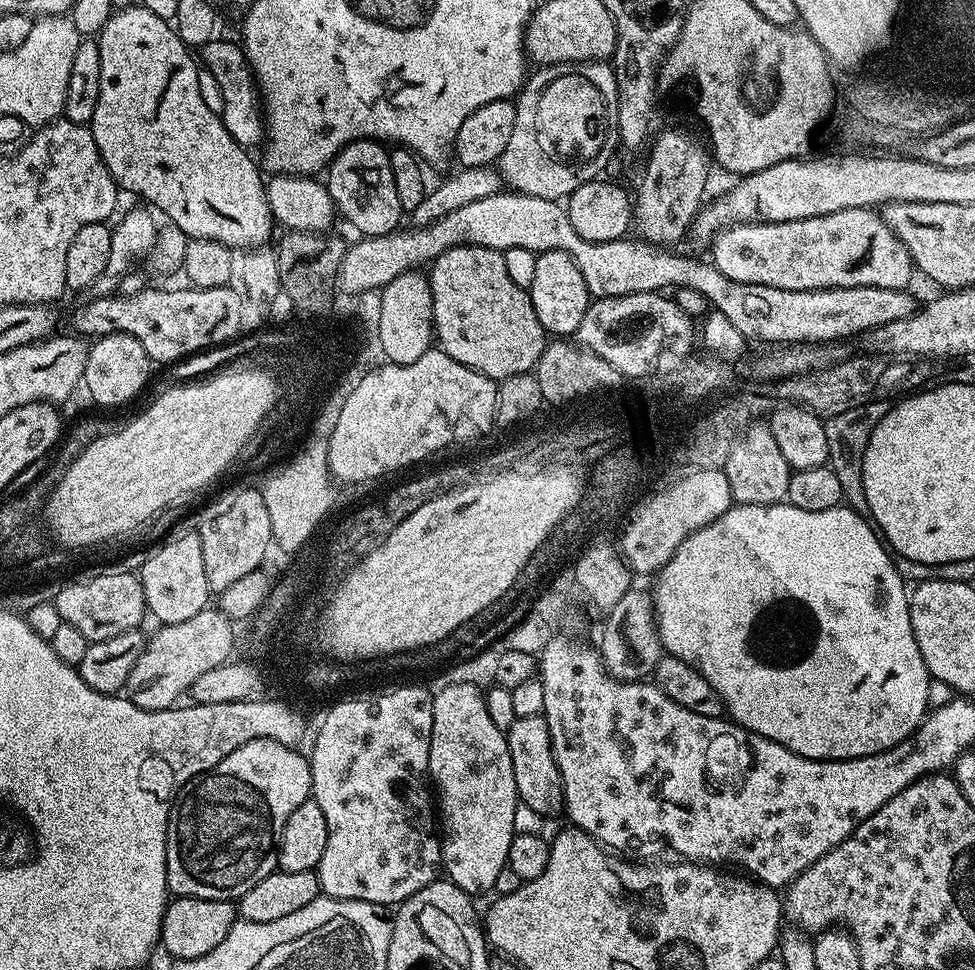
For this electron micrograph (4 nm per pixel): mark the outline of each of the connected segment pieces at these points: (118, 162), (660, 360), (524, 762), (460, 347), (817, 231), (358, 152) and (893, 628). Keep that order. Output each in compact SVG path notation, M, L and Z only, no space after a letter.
M136 6L136 8L124 8L121 10L113 11L112 16L106 22L106 26L102 29L102 31L98 34L98 41L100 40L100 89L96 92L96 109L92 112L92 121L90 121L90 127L92 130L92 137L94 138L94 142L98 146L98 150L102 154L102 158L104 159L105 166L108 167L108 173L111 174L112 179L116 181L117 185L121 189L124 188L128 192L133 192L134 195L140 196L141 201L153 204L154 206L158 206L158 210L162 210L165 214L167 223L174 227L177 227L178 230L185 233L188 238L193 240L213 240L214 242L222 242L228 248L233 250L241 250L247 249L249 246L260 246L265 243L267 236L271 234L272 228L274 229L274 221L272 219L272 215L270 214L270 206L266 202L266 196L264 194L264 185L266 183L265 177L260 177L261 169L258 167L256 169L256 164L251 160L249 149L244 148L238 142L234 142L234 138L229 132L226 130L226 126L224 125L223 120L220 119L219 115L214 111L213 105L212 108L210 105L204 101L204 92L200 89L200 72L201 69L198 67L197 61L194 59L193 53L190 51L187 44L182 42L182 38L176 33L175 27L169 21L163 20L162 18L158 18L158 14L150 14L150 10L146 10L143 6Z
M659 291L628 293L625 296L614 296L593 299L588 305L586 314L582 314L582 322L574 334L575 339L583 347L598 354L606 362L610 362L617 373L633 378L654 375L661 369L671 368L676 360L690 354L698 340L697 329L692 329L693 317L689 316L683 308L676 305L675 299L666 297Z
M543 715L522 718L517 716L516 721L506 729L508 749L514 766L514 782L516 783L516 795L520 804L530 806L542 818L548 818L564 807L564 786L560 781L560 770L556 765L556 759L552 753L552 735L548 729L548 722Z
M458 245L447 249L430 264L430 283L432 288L432 320L435 324L434 336L439 347L447 356L478 370L493 382L523 372L531 373L540 355L544 353L546 333L534 314L532 297L516 285L514 277L508 273L508 264L503 251L479 248L476 245Z
M843 208L834 214L811 216L782 222L741 222L715 233L711 263L720 272L740 283L806 291L821 288L899 288L909 287L914 276L912 255L890 230L879 211L870 208Z
M356 140L346 145L327 165L326 187L337 213L345 216L361 237L389 235L401 227L402 209L390 170L389 149L375 140Z
M789 502L778 504L736 504L728 508L726 514L719 516L712 524L708 524L702 530L690 534L686 538L686 542L682 542L682 546L678 546L674 558L670 558L670 562L666 562L666 566L660 569L655 577L655 580L657 579L656 588L654 587L656 624L660 627L660 640L664 643L664 651L678 657L682 662L699 669L700 673L714 686L717 694L723 698L727 711L735 723L740 724L743 728L749 728L751 732L762 734L782 746L786 746L794 754L802 754L802 758L810 758L811 760L853 760L854 758L862 758L863 756L890 750L894 746L898 746L898 742L913 736L917 728L920 727L924 717L930 711L928 695L931 694L932 687L934 687L933 681L928 674L926 662L922 658L922 650L918 650L918 642L914 638L914 626L910 626L910 610L908 609L910 592L906 587L905 581L899 576L899 572L895 568L893 557L893 553L886 547L885 541L878 535L877 529L863 515L853 512L847 506L818 510L816 513L811 513L810 510L795 508Z

